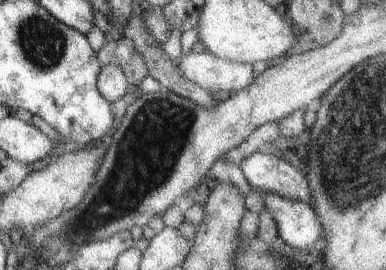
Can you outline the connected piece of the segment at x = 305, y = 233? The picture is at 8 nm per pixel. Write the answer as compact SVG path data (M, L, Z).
M259 189L257 192L264 199L265 209L273 215L279 235L288 247L310 250L323 243L321 219L305 201L287 199Z

